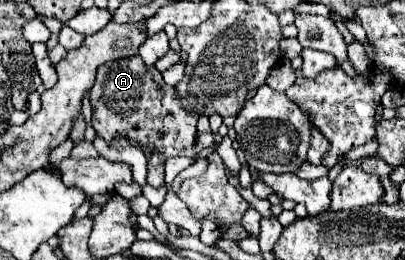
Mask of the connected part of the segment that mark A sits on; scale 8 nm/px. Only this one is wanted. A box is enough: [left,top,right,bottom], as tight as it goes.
[90,55,196,185]

